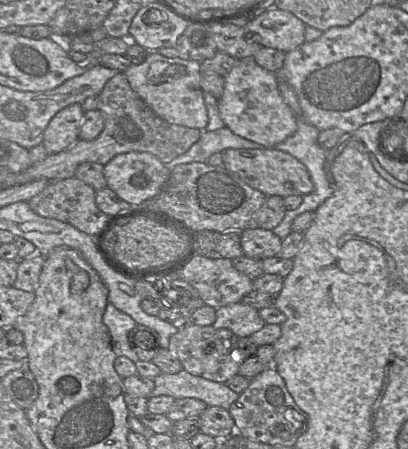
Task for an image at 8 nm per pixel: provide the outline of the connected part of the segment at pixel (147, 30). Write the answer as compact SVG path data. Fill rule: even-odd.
M153 1L142 6L133 17L129 34L147 51L161 47L175 47L187 23Z

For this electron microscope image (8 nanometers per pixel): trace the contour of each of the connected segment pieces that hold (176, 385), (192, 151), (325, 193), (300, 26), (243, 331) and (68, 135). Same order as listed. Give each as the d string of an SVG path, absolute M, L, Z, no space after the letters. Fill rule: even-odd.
M186 370L175 374L161 373L154 378L155 387L151 396L169 395L175 399L196 398L207 406L218 406L229 410L239 394L225 383L193 375Z
M223 127L214 131L201 130L201 136L185 153L165 164L171 171L178 164L191 162L207 162L209 157L226 149L265 148L251 140L233 133L229 128Z
M302 113L302 116L297 117L297 130L295 131L295 133L293 133L283 142L280 142L274 146L276 149L287 152L301 161L308 169L312 182L314 184L314 191L310 194L302 195L301 204L293 210L286 210L284 218L282 219L280 224L272 230L282 240L292 231L291 227L293 220L298 215L306 211L315 211L326 199L328 199L332 195L332 188L325 173L327 151L323 147L321 147L318 142L319 133L320 130L311 125L305 119Z
M275 6L265 9L245 27L262 46L285 53L305 42L306 24L293 13Z
M240 301L216 309L215 328L228 328L238 337L249 337L265 322L254 307Z
M80 103L71 104L55 114L45 128L42 138L42 144L48 154L59 153L79 139L83 115Z

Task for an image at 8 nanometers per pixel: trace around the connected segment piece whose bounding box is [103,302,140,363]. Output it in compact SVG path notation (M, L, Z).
M108 302L103 322L109 329L111 345L115 355L128 357L134 363L140 360L128 340L128 334L136 326L136 321Z

